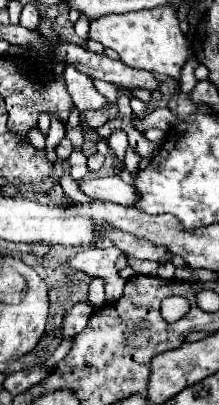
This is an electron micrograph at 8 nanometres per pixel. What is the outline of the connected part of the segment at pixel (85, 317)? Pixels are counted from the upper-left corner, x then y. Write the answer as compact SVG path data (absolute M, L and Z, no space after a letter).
M76 304L64 318L64 336L76 336L82 332L92 316L92 306L86 304Z

